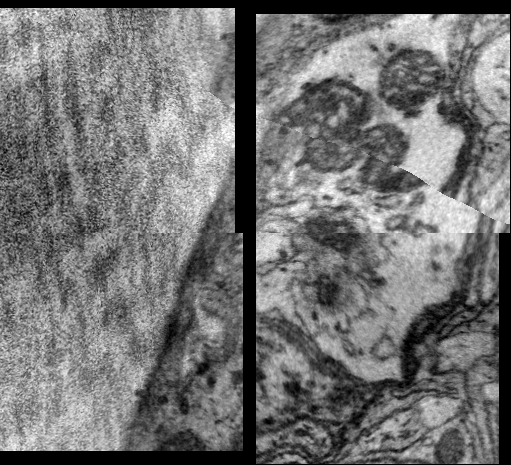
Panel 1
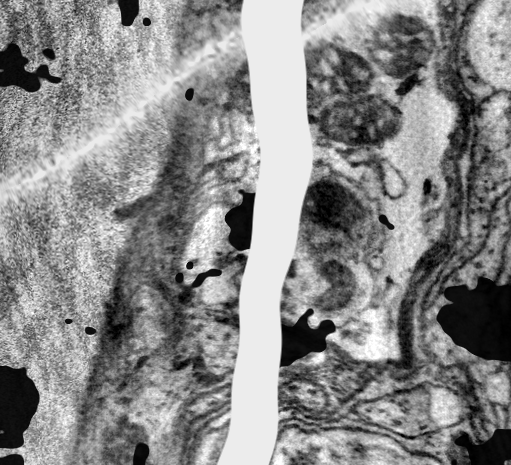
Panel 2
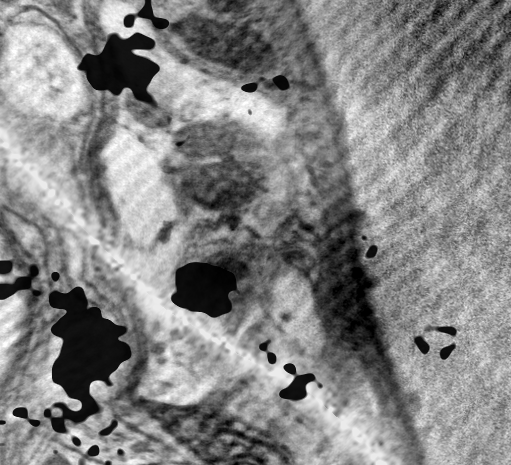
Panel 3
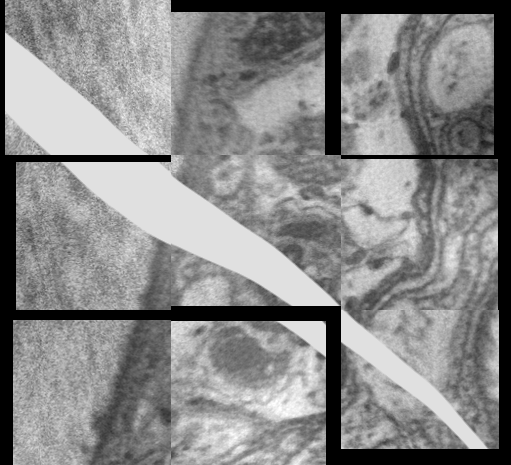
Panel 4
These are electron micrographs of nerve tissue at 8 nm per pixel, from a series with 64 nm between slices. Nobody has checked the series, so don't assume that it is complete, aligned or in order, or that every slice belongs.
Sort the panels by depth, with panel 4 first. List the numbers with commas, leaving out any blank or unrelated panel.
4, 3, 2, 1

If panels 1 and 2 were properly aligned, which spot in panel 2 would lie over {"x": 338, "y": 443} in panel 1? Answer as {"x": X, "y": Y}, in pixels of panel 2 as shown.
{"x": 334, "y": 404}

